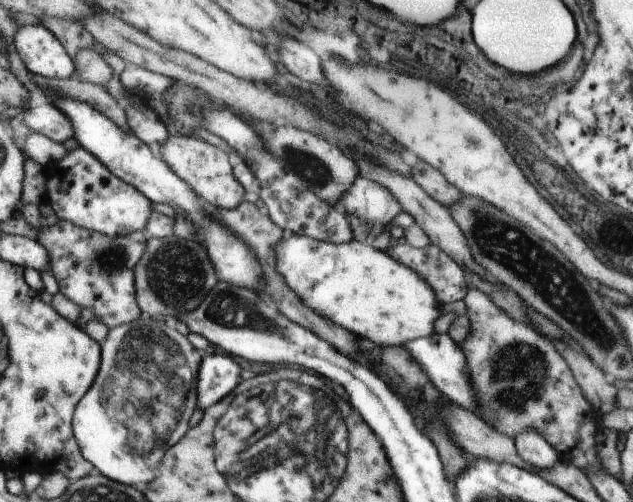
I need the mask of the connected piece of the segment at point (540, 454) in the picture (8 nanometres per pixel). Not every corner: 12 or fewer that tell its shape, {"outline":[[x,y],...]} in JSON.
{"outline":[[540,432],[514,438],[518,456],[532,468],[546,470],[558,454]]}

